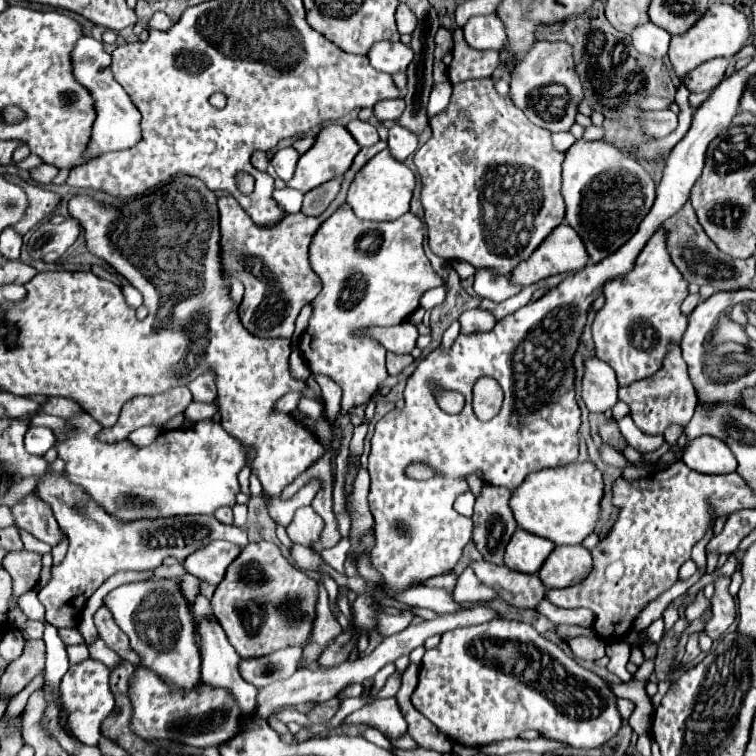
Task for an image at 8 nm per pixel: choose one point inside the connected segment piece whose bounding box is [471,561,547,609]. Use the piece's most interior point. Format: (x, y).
(520, 590)

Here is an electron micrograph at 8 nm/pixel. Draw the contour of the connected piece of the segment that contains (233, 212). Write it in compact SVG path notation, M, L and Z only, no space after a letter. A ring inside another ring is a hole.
M385 141L375 143L373 147L365 147L357 153L351 169L345 173L343 187L339 195L333 199L329 209L321 213L319 217L305 217L303 213L290 214L283 223L279 223L273 229L259 229L251 217L239 207L239 203L223 195L219 199L219 211L221 211L221 257L223 257L223 269L225 275L233 273L237 279L245 283L245 295L241 301L241 321L247 327L249 333L257 337L291 337L295 329L295 319L299 311L315 299L319 293L319 279L315 271L311 271L309 265L309 243L315 235L315 231L321 227L325 219L333 215L333 211L345 201L347 189L351 181L355 179L357 171L379 151L387 147Z

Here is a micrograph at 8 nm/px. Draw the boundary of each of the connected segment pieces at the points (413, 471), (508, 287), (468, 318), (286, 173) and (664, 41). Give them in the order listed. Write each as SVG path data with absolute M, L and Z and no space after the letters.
M411 463L407 467L405 475L411 477L411 479L429 479L429 477L435 475L435 471L429 465L425 465L425 463Z
M477 271L473 287L479 297L487 297L497 303L505 301L521 291L521 287L515 287L509 283L507 275L495 275L495 271Z
M469 309L461 317L461 333L477 333L477 331L491 331L497 323L495 315L491 311L481 311L481 309Z
M283 147L283 149L279 149L279 151L273 155L273 159L271 159L271 163L273 163L273 167L275 167L275 173L277 173L283 181L289 181L289 179L293 177L293 171L295 171L297 161L299 161L299 153L297 153L293 147Z
M645 23L639 25L633 33L633 47L649 57L665 57L669 51L669 43L671 43L671 33L667 33L665 29L659 29L653 23Z

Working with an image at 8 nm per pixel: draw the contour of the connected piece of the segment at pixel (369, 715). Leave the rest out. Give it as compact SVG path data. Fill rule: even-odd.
M395 697L379 699L362 707L347 716L344 723L346 725L371 725L379 731L383 731L385 735L391 735L391 737L403 735L407 731L405 717L401 713Z

